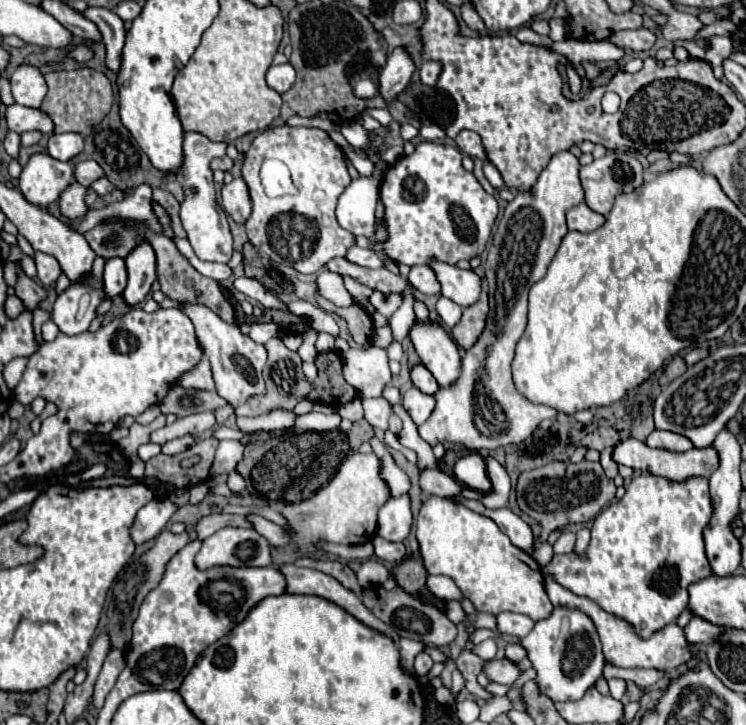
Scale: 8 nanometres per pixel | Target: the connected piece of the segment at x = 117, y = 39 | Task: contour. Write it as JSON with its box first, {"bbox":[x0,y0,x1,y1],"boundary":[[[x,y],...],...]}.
{"bbox":[84,8,126,72],"boundary":[[[88,8],[84,16],[90,18],[100,28],[102,40],[106,44],[106,66],[118,72],[122,46],[124,46],[124,34],[126,34],[120,16],[110,8]]]}

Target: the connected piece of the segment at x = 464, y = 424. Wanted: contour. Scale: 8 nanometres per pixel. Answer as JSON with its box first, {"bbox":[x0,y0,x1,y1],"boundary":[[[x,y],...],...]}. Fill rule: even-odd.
{"bbox":[418,150,584,450],"boundary":[[[570,150],[558,152],[540,172],[536,184],[530,190],[518,192],[516,198],[508,202],[486,260],[486,282],[490,286],[490,314],[486,328],[478,342],[466,350],[458,382],[436,394],[432,416],[418,426],[420,438],[430,446],[448,442],[466,450],[496,450],[506,444],[522,444],[540,428],[542,420],[556,416],[554,408],[532,404],[516,390],[510,364],[514,360],[516,344],[526,330],[528,292],[544,278],[562,236],[568,232],[564,220],[566,210],[584,200],[578,170],[578,158]]]}

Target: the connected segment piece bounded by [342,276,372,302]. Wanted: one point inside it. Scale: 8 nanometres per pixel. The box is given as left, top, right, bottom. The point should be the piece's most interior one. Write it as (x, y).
(359, 291)

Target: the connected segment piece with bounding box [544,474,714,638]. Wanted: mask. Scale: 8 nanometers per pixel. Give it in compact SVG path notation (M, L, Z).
M656 474L636 476L626 488L622 500L604 508L592 524L592 540L586 558L574 552L554 554L552 562L544 568L554 574L554 580L578 596L588 596L598 602L606 612L626 618L642 638L674 622L688 606L688 584L712 576L710 562L704 552L704 528L710 526L712 502L708 492L708 478L690 476L688 480L674 482Z

